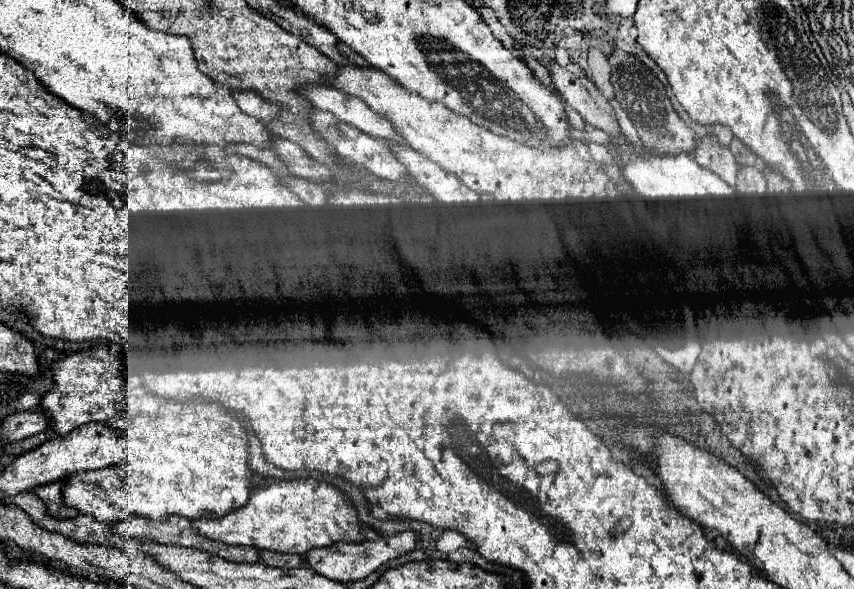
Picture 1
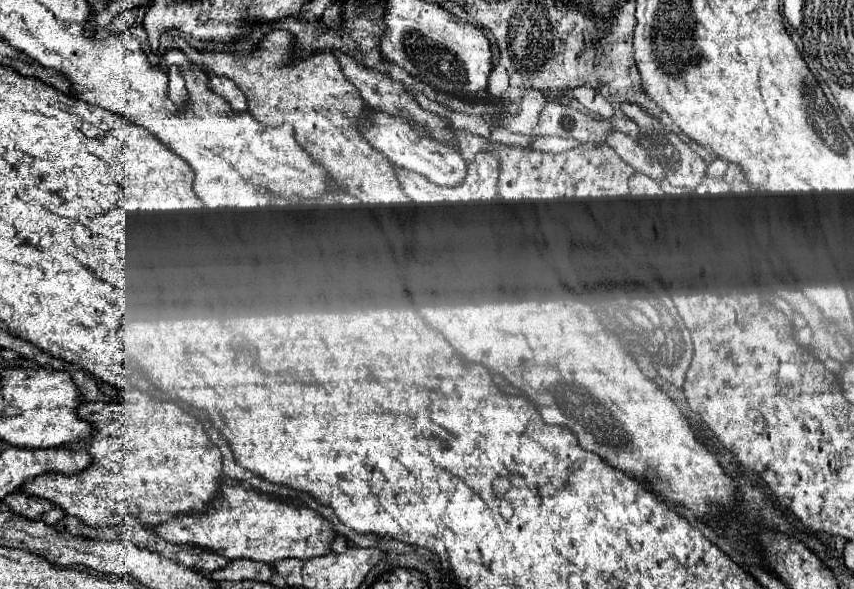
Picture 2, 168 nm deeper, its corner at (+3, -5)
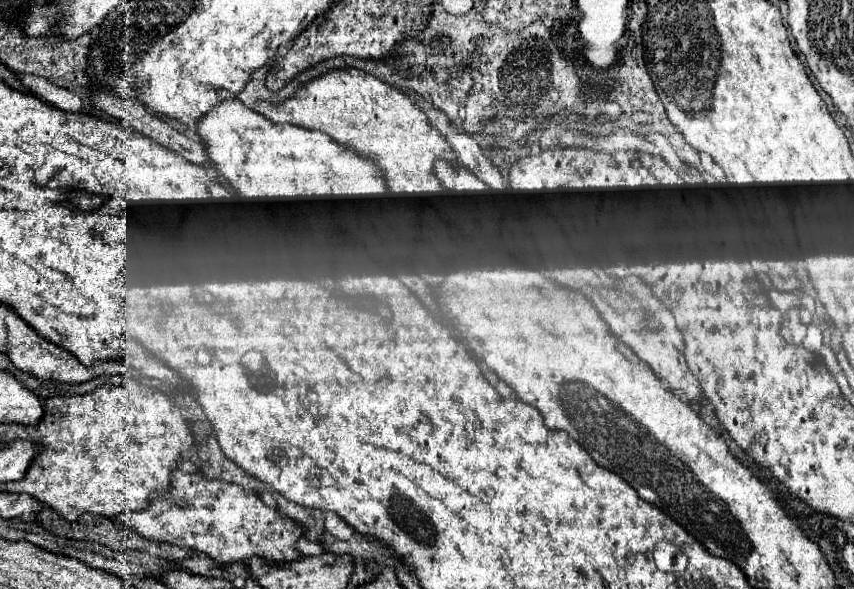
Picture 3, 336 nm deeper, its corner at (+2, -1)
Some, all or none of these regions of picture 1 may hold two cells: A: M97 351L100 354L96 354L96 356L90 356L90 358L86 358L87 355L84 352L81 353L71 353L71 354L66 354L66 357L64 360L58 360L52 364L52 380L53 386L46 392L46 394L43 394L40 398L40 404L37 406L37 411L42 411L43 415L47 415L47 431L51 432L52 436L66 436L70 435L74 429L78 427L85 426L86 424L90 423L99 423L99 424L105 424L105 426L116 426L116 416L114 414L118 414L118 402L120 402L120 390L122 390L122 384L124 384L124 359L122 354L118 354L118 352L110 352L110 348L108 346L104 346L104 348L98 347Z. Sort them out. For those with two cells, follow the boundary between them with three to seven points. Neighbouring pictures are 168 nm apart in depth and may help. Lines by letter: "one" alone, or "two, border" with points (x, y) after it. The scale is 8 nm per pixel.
A: one

